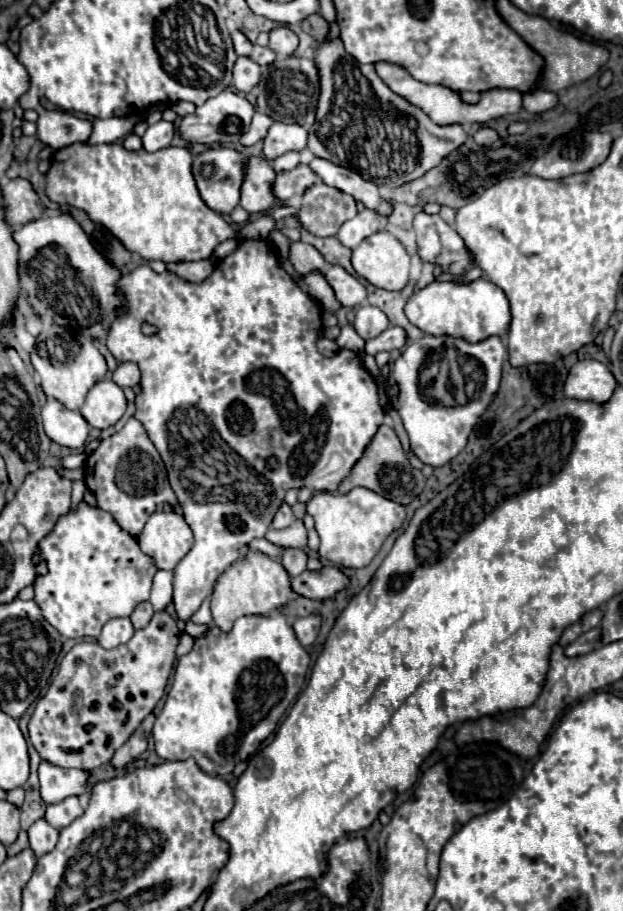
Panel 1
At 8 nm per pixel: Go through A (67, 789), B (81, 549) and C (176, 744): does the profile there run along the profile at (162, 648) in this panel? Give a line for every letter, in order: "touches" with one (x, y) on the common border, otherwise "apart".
A: touches (62, 767)
B: touches (86, 639)
C: touches (168, 683)

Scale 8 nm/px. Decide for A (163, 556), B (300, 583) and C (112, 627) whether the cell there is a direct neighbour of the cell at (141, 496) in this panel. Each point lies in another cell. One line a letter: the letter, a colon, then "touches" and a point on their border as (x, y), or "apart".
A: touches (150, 516)
B: apart
C: apart

